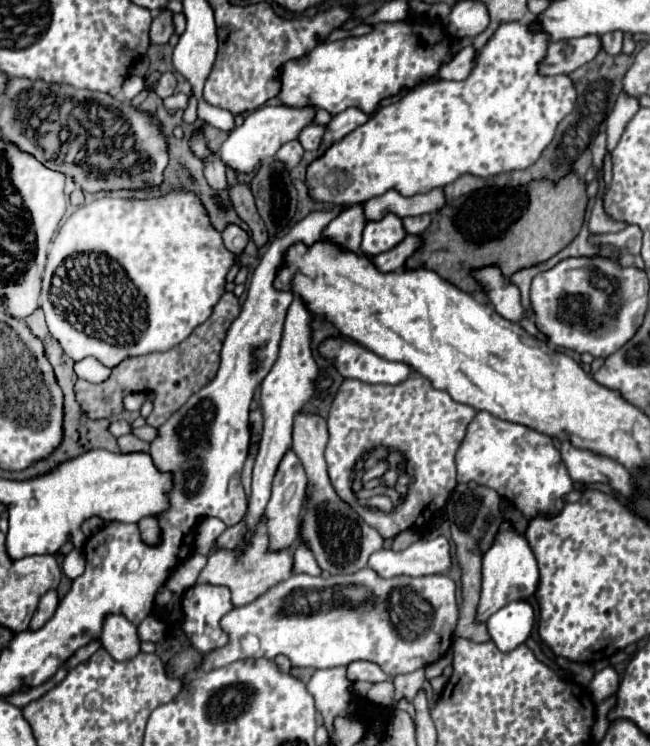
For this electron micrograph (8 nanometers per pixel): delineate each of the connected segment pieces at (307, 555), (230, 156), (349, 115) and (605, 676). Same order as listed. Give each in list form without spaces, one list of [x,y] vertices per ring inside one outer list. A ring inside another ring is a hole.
[[[300,537],[294,547],[294,573],[308,573],[308,575],[322,573],[318,563],[314,563],[314,555],[312,555],[310,547],[306,547],[306,541],[302,541]]]
[[[262,105],[252,111],[240,127],[236,127],[226,143],[220,149],[220,157],[226,165],[230,165],[236,173],[252,173],[260,161],[276,155],[276,151],[298,137],[298,133],[308,127],[316,117],[316,107],[286,107],[286,105]]]
[[[350,107],[342,113],[338,113],[330,123],[328,123],[328,129],[326,129],[326,135],[324,135],[324,143],[322,143],[322,151],[326,147],[330,147],[334,141],[340,141],[344,135],[348,135],[350,131],[354,131],[356,127],[364,125],[374,113],[366,115],[364,111],[358,111],[358,107]]]
[[[606,667],[600,673],[596,673],[594,679],[590,681],[590,693],[594,703],[602,703],[608,697],[612,697],[618,691],[618,683],[620,683],[620,677],[612,667]]]

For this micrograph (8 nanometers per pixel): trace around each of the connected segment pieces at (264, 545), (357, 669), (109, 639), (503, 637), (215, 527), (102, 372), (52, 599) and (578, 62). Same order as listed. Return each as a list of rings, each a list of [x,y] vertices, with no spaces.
[[[256,531],[254,539],[250,539],[250,547],[238,555],[238,547],[234,549],[218,549],[208,557],[206,567],[202,569],[198,583],[212,583],[212,585],[228,585],[232,591],[232,603],[236,607],[252,603],[262,595],[262,591],[268,591],[274,587],[274,583],[280,583],[282,579],[288,579],[292,575],[292,551],[270,551],[270,537],[266,531]]]
[[[354,661],[348,665],[348,679],[350,681],[372,681],[372,683],[380,683],[386,679],[392,679],[390,675],[386,675],[376,663],[372,661]]]
[[[124,615],[106,617],[100,643],[112,655],[114,661],[130,661],[134,659],[134,655],[140,653],[136,625],[130,623]]]
[[[514,601],[488,619],[488,633],[500,651],[514,651],[530,637],[532,625],[532,605],[528,601]]]
[[[208,517],[204,519],[200,525],[198,525],[198,531],[196,531],[196,553],[202,553],[202,555],[208,555],[210,553],[210,547],[214,543],[214,539],[226,529],[226,523],[218,517]]]
[[[86,357],[82,361],[76,361],[74,373],[78,379],[90,381],[90,383],[102,383],[110,377],[110,369],[104,367],[102,363],[98,363],[98,359],[94,359],[94,357]]]
[[[52,589],[52,591],[46,591],[42,597],[40,597],[40,603],[38,603],[38,609],[30,621],[30,629],[40,629],[54,613],[56,613],[56,607],[58,607],[58,593]]]
[[[586,35],[580,39],[564,39],[550,43],[546,59],[542,59],[542,67],[538,67],[540,75],[568,75],[574,69],[586,65],[600,51],[600,37]]]

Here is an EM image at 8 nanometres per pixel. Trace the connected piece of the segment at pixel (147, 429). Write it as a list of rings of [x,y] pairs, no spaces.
[[[144,425],[144,427],[140,427],[140,429],[132,429],[132,433],[134,433],[136,437],[140,437],[142,441],[148,441],[148,443],[158,437],[158,429],[156,429],[156,427],[150,427],[150,425]]]

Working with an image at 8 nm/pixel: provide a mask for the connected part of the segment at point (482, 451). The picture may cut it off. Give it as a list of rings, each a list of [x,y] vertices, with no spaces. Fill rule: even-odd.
[[[478,411],[466,429],[466,437],[456,453],[458,483],[476,481],[486,485],[498,495],[512,501],[524,517],[532,519],[538,513],[556,515],[564,501],[562,495],[572,491],[572,479],[562,467],[560,451],[552,439],[530,427],[502,421],[488,411]]]

